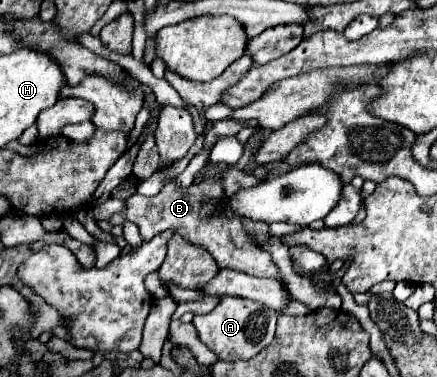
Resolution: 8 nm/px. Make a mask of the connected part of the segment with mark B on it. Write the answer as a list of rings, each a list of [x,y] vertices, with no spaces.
[[[206,162],[206,174],[202,176],[200,182],[194,182],[188,188],[180,188],[176,184],[176,176],[164,182],[164,188],[152,196],[140,196],[134,194],[126,200],[126,208],[120,214],[114,214],[110,218],[110,222],[114,226],[122,224],[124,220],[134,222],[140,228],[140,234],[144,240],[154,238],[158,232],[162,230],[174,230],[178,234],[182,234],[184,238],[188,238],[192,244],[200,244],[204,246],[212,258],[216,260],[216,264],[220,268],[234,268],[252,276],[264,276],[264,278],[280,278],[276,264],[272,262],[270,254],[258,246],[252,246],[252,242],[248,242],[248,238],[244,238],[244,230],[240,226],[240,218],[236,214],[232,214],[228,208],[218,210],[216,214],[208,214],[202,216],[202,208],[206,202],[216,202],[216,204],[224,204],[226,194],[220,182],[220,176],[224,174],[224,168],[228,168],[228,164],[214,164],[214,162]]]

